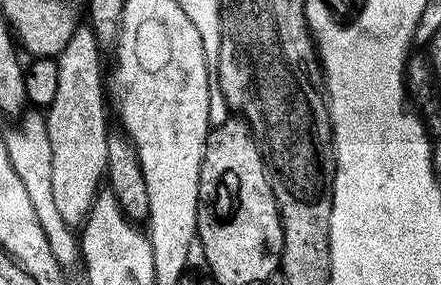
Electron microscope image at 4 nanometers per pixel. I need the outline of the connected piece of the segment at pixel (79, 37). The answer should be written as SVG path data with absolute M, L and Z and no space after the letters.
M78 26L72 28L72 37L69 40L69 44L65 46L65 49L60 52L58 57L58 63L60 65L60 77L58 78L58 94L54 94L54 102L47 105L46 108L46 130L49 132L50 147L51 147L51 189L54 194L55 205L58 206L58 211L62 214L62 218L68 225L80 226L84 221L88 219L88 211L92 209L92 204L96 201L98 193L101 191L102 181L105 179L108 171L108 133L110 131L110 125L108 125L108 112L104 109L104 100L106 104L106 80L100 77L100 52L96 49L96 43L98 43L98 37L91 27L85 26L85 28L78 28Z

